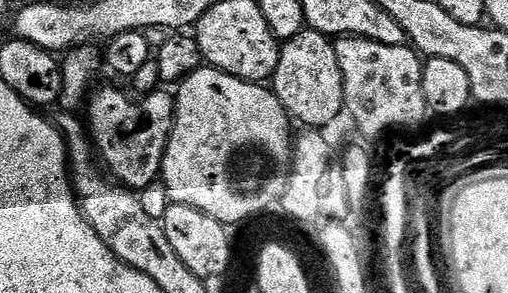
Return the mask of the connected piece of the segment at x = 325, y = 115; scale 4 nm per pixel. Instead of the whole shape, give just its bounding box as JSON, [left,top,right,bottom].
[272,28,344,128]

